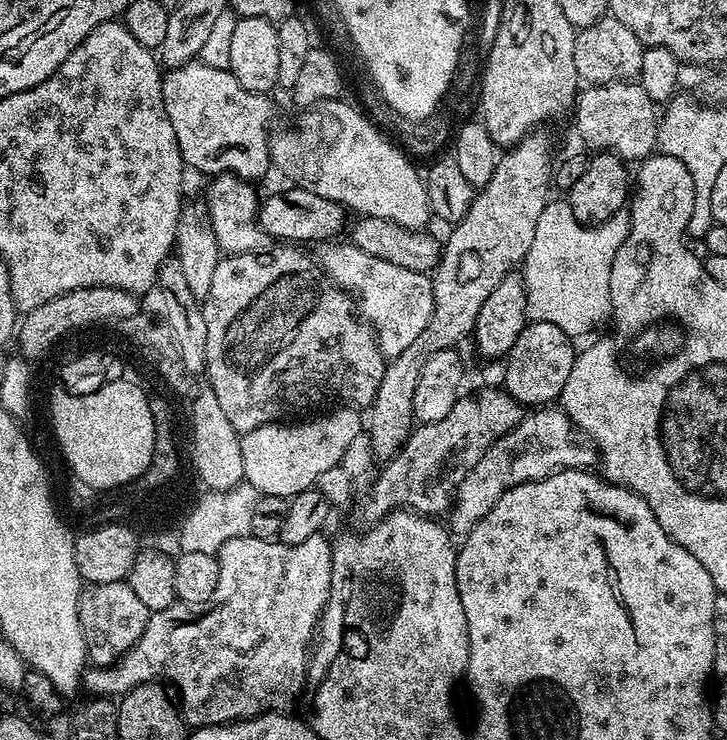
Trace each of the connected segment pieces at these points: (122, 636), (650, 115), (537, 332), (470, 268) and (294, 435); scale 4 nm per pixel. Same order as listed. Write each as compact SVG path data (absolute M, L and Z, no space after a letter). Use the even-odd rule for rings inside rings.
M123 580L81 587L78 622L82 626L82 634L88 644L88 660L98 668L104 668L121 660L135 646L138 638L142 638L142 630L146 630L149 615L148 607Z
M619 80L613 84L593 84L585 87L576 97L574 113L576 112L576 132L592 147L592 150L612 152L625 162L643 162L657 151L661 117L656 116L658 105L646 94L639 82Z
M533 320L525 324L522 334L518 334L503 361L503 387L508 395L522 406L546 406L557 401L566 386L566 378L570 378L570 370L574 370L578 355L578 348L572 344L575 344L573 337L554 326L554 322Z
M538 130L525 136L501 155L494 178L477 191L466 218L449 231L452 233L448 241L443 241L440 263L430 276L434 294L430 322L426 322L426 330L422 330L402 354L387 361L382 386L378 386L378 394L370 405L372 417L369 420L367 417L366 428L377 457L395 456L412 435L414 389L418 386L418 378L422 378L426 362L430 362L438 350L456 348L463 336L473 335L482 302L486 302L486 298L494 294L494 286L526 258L534 242L534 226L538 226L538 218L542 218L542 210L550 201L548 187L551 189L554 184L552 144L542 133Z
M352 406L336 407L340 408L301 424L277 422L243 433L240 445L245 481L253 484L260 496L291 498L313 487L326 470L339 465L342 454L346 454L346 446L362 435L361 413Z

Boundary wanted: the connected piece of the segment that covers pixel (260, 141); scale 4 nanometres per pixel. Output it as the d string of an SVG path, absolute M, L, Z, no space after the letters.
M193 62L163 73L162 98L189 169L241 176L249 182L266 175L268 168L270 172L268 123L272 120L272 104L267 95L246 90L227 68Z

